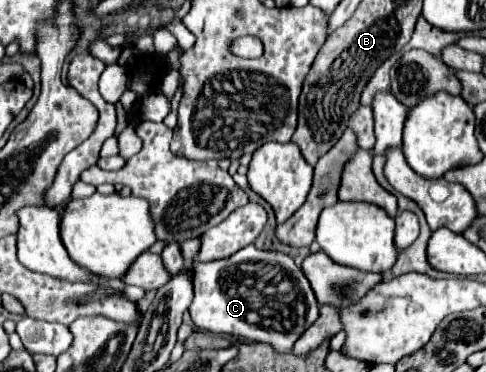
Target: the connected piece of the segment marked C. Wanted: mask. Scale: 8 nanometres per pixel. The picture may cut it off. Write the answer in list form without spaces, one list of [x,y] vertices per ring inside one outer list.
[[[254,244],[228,260],[194,262],[194,300],[190,316],[196,328],[214,334],[242,336],[270,344],[276,352],[290,352],[294,342],[320,316],[320,304],[304,272],[278,250],[260,250]]]

